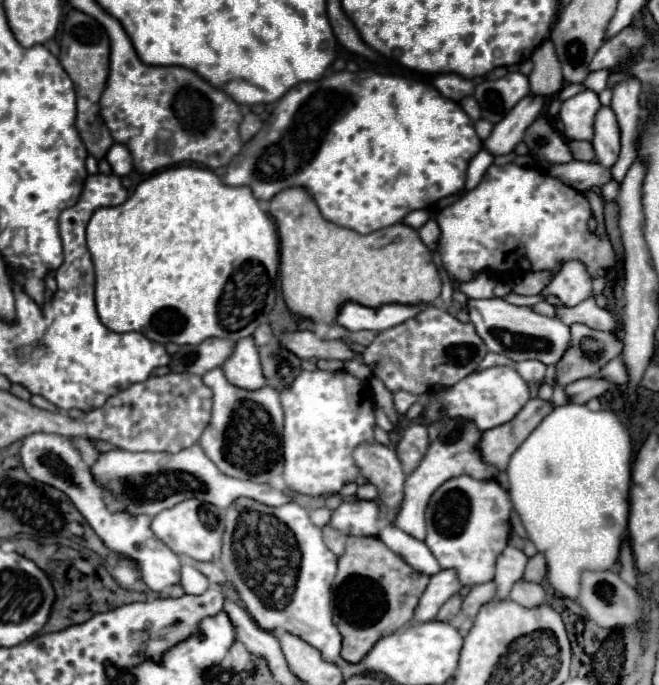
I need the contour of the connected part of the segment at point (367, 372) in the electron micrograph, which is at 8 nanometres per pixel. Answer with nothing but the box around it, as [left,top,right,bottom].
[344,357,372,381]

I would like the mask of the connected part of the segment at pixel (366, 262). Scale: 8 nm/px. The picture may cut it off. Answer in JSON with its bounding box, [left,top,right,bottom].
[270,188,440,324]

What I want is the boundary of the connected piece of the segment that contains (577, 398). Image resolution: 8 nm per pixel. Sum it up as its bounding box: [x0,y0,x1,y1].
[564,378,608,404]

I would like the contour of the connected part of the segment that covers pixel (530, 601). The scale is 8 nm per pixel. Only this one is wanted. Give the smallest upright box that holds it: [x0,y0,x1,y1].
[510,578,544,606]

